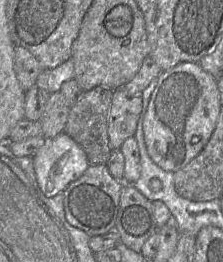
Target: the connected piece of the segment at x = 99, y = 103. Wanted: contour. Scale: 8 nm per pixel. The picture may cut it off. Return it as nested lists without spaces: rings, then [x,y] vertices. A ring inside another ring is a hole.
[[[95,87],[85,91],[71,106],[64,132],[69,135],[86,153],[90,165],[106,164],[111,155],[108,136],[109,108],[113,90]]]

